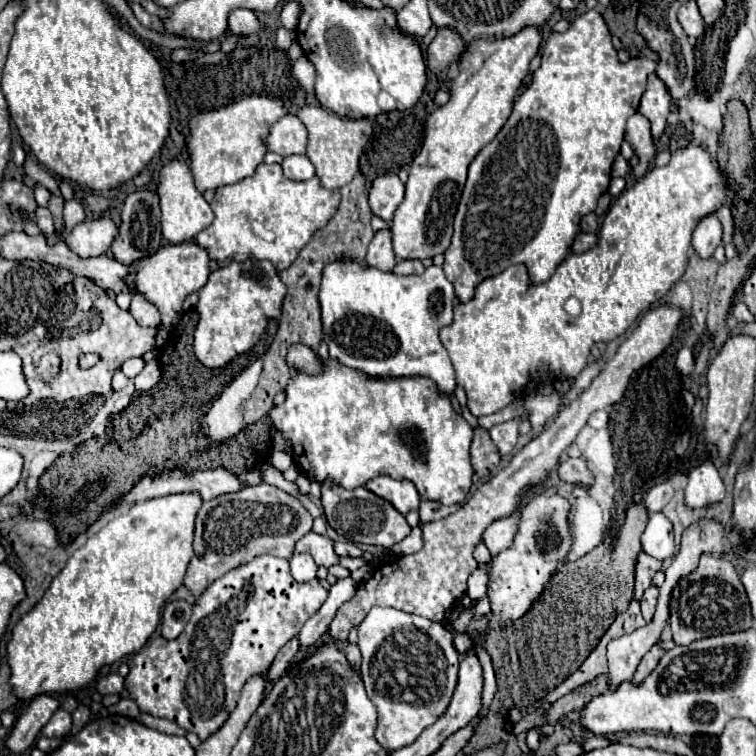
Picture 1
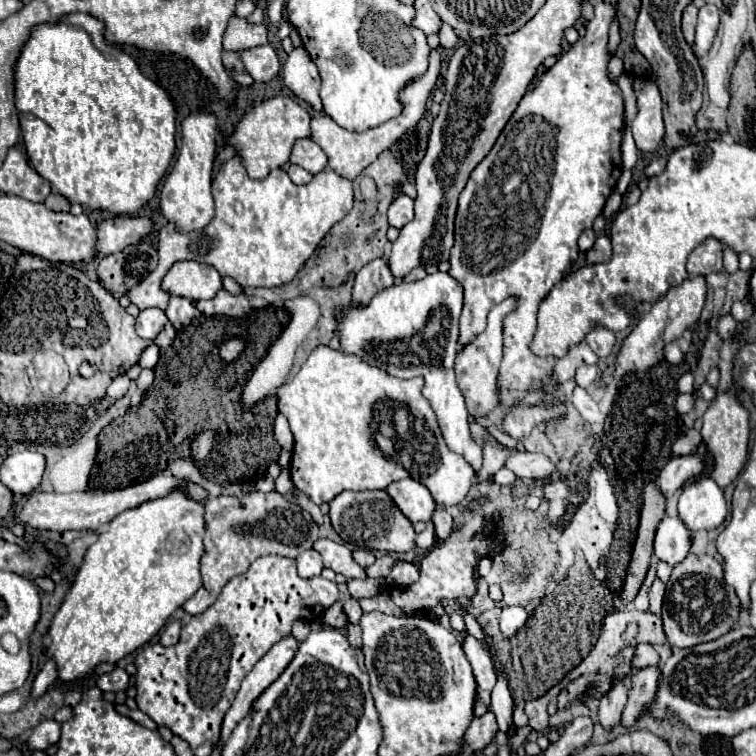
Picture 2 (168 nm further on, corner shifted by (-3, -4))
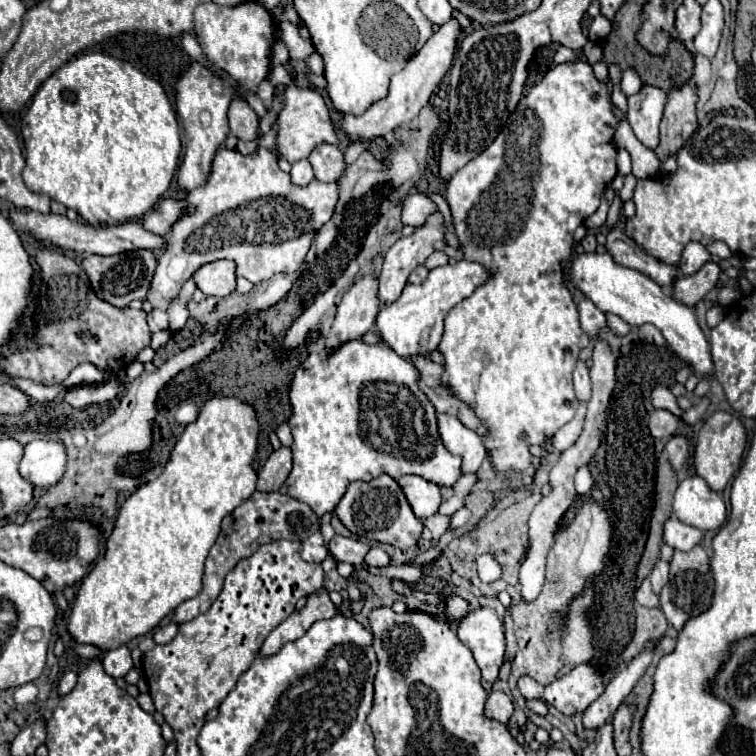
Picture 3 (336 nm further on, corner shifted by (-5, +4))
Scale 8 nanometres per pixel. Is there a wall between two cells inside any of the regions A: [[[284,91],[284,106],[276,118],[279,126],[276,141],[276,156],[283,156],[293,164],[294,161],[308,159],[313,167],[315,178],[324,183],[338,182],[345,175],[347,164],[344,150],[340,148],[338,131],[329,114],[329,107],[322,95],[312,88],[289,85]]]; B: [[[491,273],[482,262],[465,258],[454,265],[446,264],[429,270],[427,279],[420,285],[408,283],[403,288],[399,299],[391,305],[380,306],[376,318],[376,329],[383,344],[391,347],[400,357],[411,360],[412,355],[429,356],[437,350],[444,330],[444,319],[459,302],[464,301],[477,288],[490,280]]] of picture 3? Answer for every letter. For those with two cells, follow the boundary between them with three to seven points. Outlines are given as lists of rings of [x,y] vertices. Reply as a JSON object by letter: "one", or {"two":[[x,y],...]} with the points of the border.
{"A":{"two":[[338,145],[320,143],[310,153],[308,158]]},"B":"one"}

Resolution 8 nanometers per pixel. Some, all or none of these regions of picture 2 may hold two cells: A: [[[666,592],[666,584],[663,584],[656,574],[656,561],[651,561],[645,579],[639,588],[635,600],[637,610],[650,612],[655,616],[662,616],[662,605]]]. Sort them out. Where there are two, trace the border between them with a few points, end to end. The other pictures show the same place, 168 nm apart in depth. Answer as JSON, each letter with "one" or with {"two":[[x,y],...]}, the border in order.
{"A":{"two":[[656,577],[650,584],[647,592],[648,611]]}}

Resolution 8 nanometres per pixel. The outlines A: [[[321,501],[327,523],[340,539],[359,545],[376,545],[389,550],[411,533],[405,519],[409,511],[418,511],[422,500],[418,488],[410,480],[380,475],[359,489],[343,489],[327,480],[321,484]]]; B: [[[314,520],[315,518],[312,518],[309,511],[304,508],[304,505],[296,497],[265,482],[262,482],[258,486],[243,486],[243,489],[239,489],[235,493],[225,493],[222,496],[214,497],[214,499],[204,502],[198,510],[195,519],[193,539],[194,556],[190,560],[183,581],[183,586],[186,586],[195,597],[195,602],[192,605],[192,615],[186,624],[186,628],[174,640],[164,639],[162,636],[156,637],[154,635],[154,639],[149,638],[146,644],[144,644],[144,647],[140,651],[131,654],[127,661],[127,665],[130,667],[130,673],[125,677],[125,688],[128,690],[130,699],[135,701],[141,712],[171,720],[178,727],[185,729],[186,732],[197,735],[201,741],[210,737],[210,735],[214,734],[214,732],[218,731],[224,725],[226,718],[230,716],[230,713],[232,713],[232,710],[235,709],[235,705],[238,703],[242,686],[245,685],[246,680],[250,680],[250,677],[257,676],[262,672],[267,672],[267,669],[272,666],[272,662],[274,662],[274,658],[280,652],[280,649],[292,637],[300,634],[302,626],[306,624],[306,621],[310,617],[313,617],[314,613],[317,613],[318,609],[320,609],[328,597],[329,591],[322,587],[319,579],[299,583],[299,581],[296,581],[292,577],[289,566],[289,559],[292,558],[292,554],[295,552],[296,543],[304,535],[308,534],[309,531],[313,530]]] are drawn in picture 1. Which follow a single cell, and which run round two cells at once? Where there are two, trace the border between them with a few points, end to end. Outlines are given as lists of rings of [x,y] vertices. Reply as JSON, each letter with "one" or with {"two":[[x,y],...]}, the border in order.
{"A":{"two":[[364,487],[385,498],[404,515]]},"B":{"two":[[288,560],[267,553],[255,556],[251,560],[231,568],[219,576],[195,598]]}}

